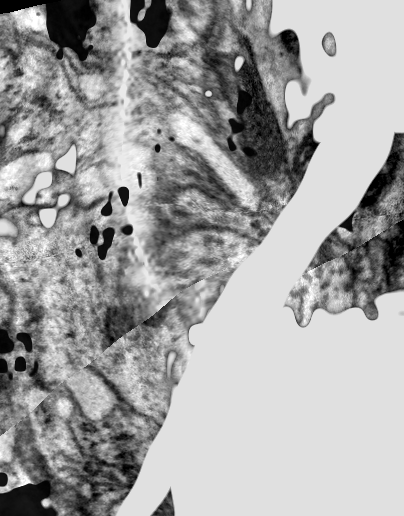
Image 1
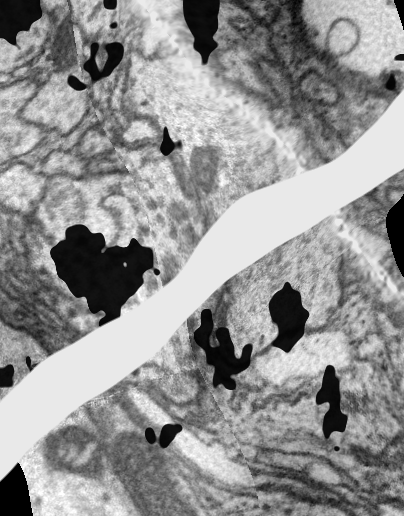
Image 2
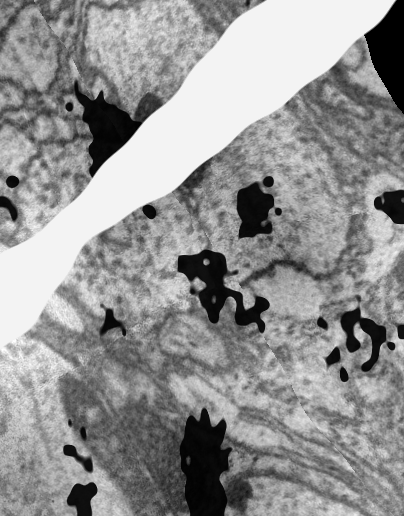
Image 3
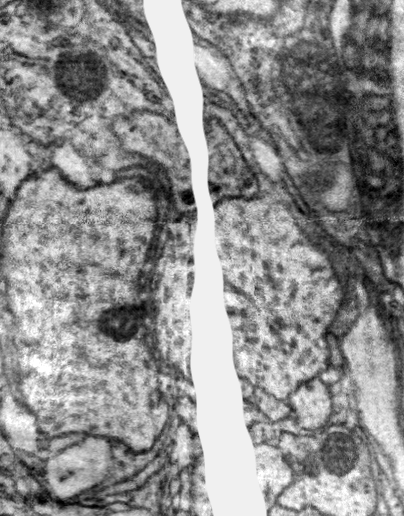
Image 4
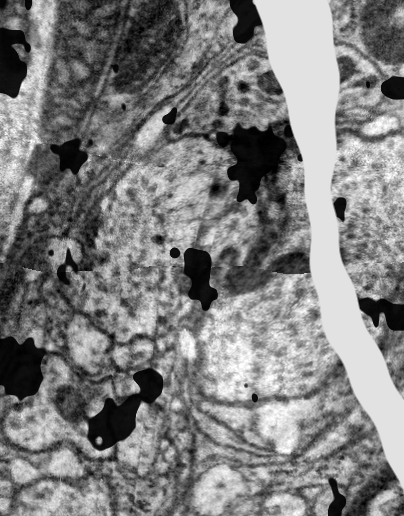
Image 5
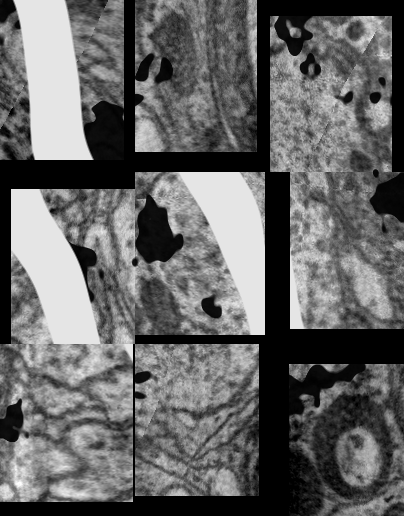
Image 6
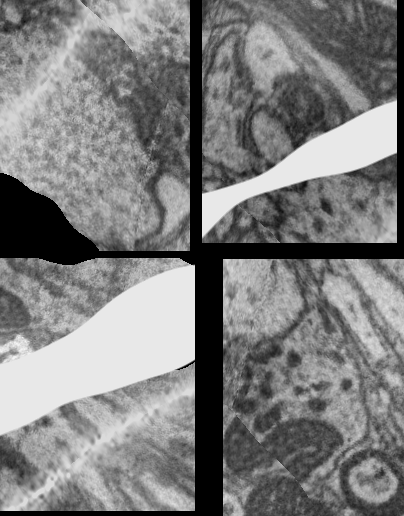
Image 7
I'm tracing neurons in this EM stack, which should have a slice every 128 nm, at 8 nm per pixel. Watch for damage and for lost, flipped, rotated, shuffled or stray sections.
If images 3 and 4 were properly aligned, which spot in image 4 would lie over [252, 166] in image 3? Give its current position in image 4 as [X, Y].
[82, 289]

